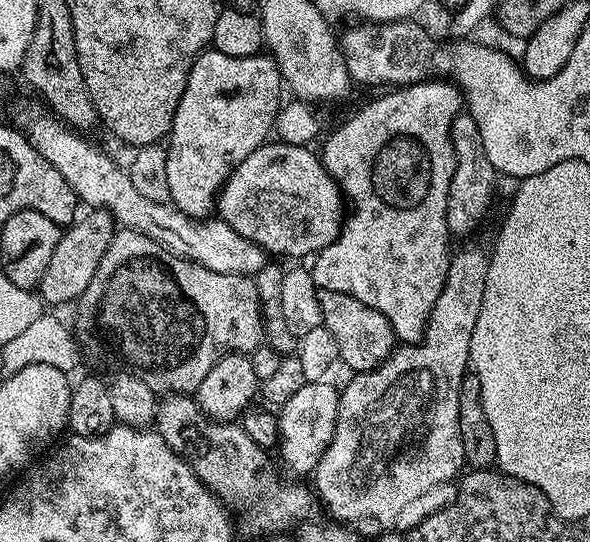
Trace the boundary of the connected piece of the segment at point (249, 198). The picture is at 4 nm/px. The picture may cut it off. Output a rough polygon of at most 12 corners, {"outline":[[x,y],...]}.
{"outline":[[308,146],[232,169],[218,218],[265,255],[340,234],[342,195]]}

